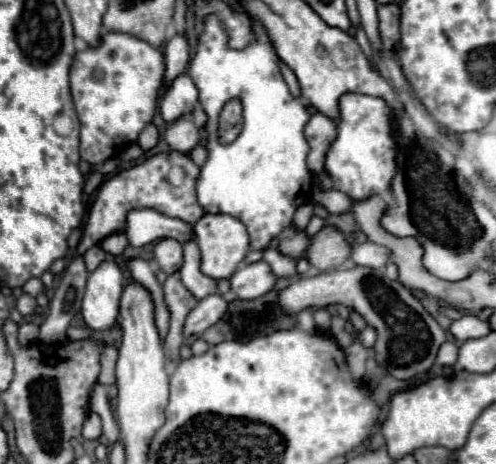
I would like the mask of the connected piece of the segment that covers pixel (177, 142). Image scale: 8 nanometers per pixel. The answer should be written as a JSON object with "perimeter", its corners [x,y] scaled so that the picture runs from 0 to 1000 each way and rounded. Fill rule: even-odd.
{"perimeter":[[[365,254],[353,267],[337,272],[333,302],[349,323],[377,332],[401,310],[401,276],[389,267],[385,254]]]}

